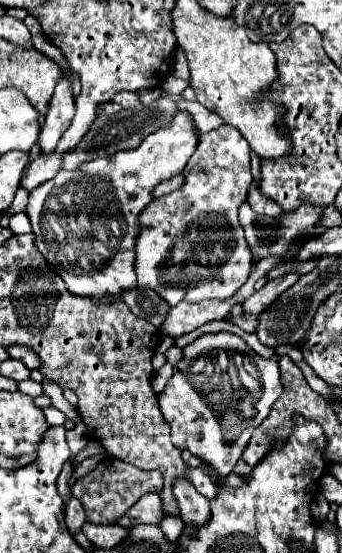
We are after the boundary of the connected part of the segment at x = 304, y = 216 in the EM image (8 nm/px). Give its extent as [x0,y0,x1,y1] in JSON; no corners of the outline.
[239,201,321,257]

